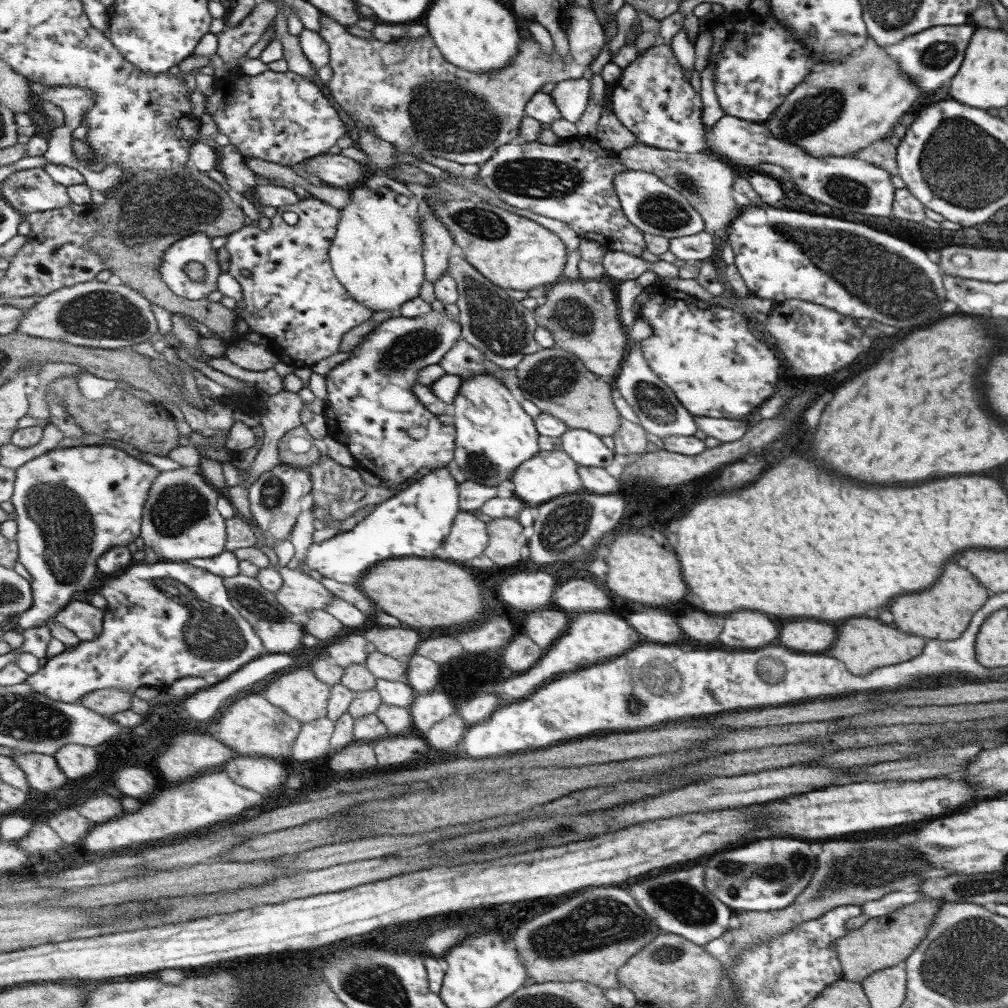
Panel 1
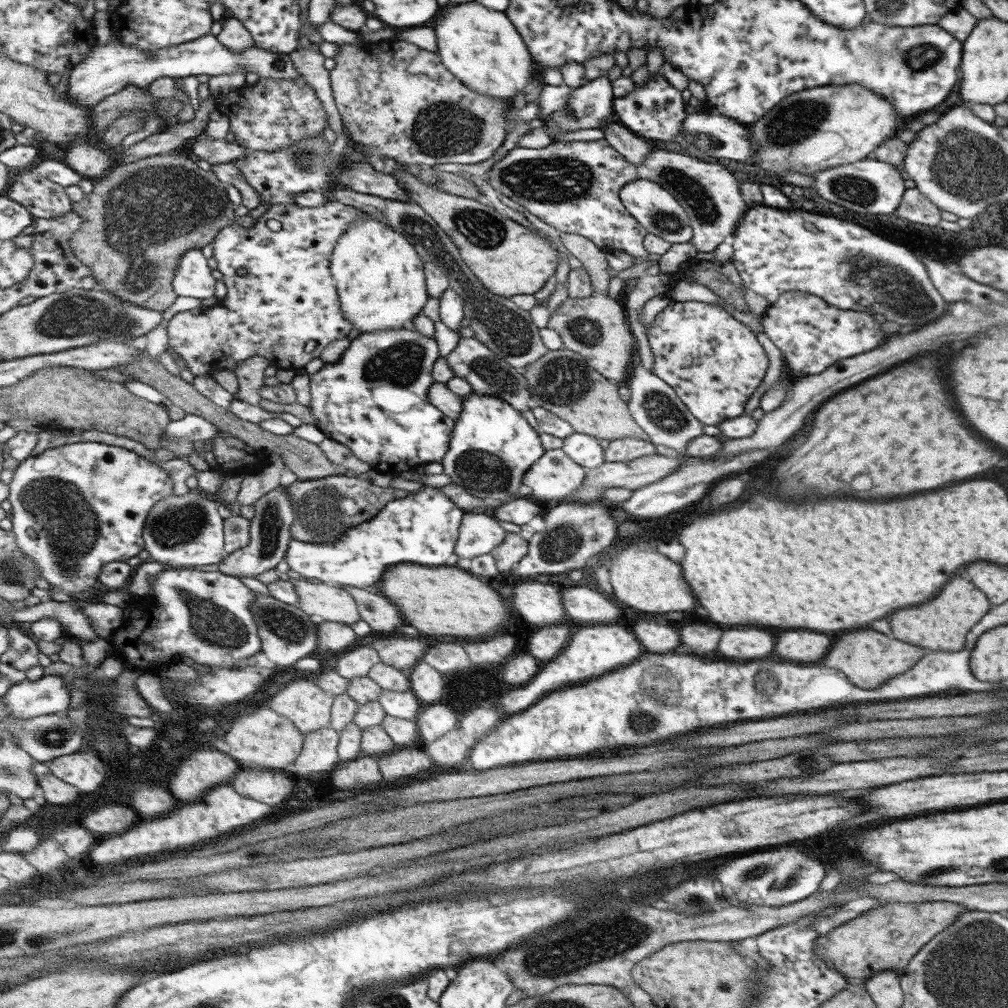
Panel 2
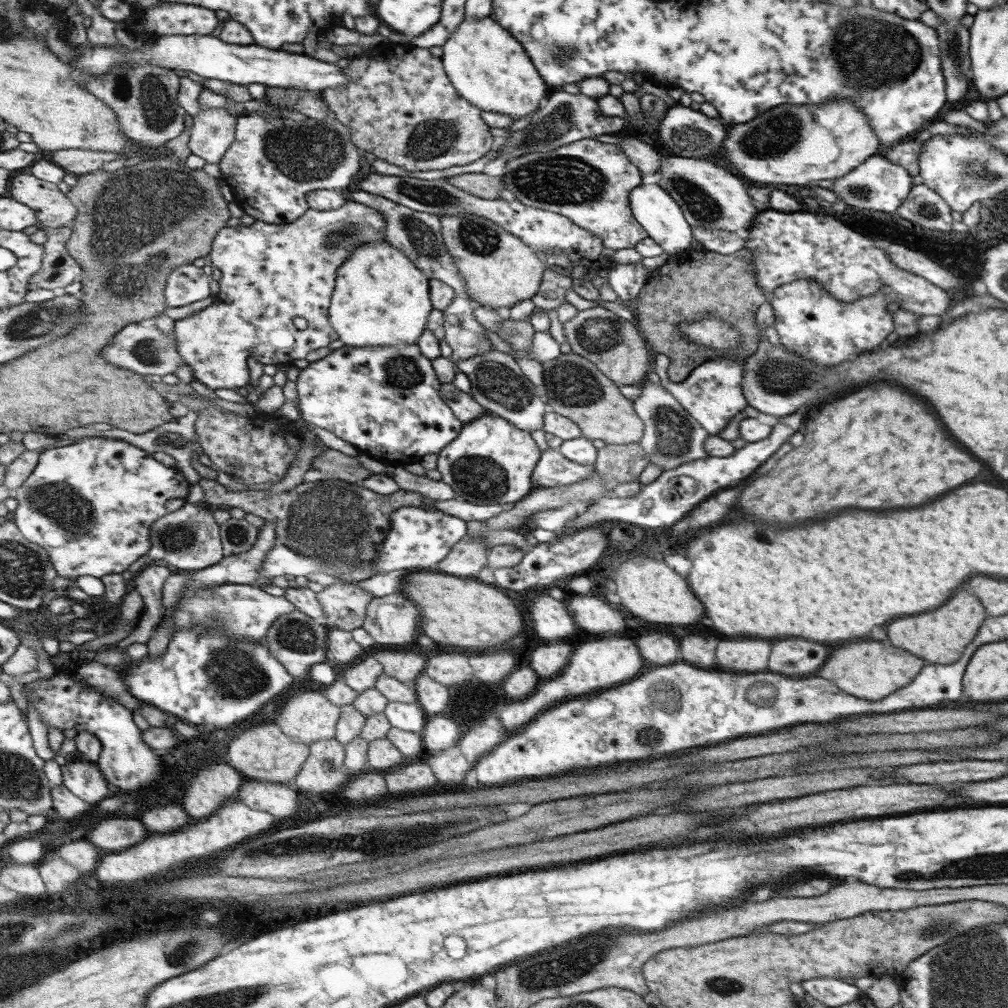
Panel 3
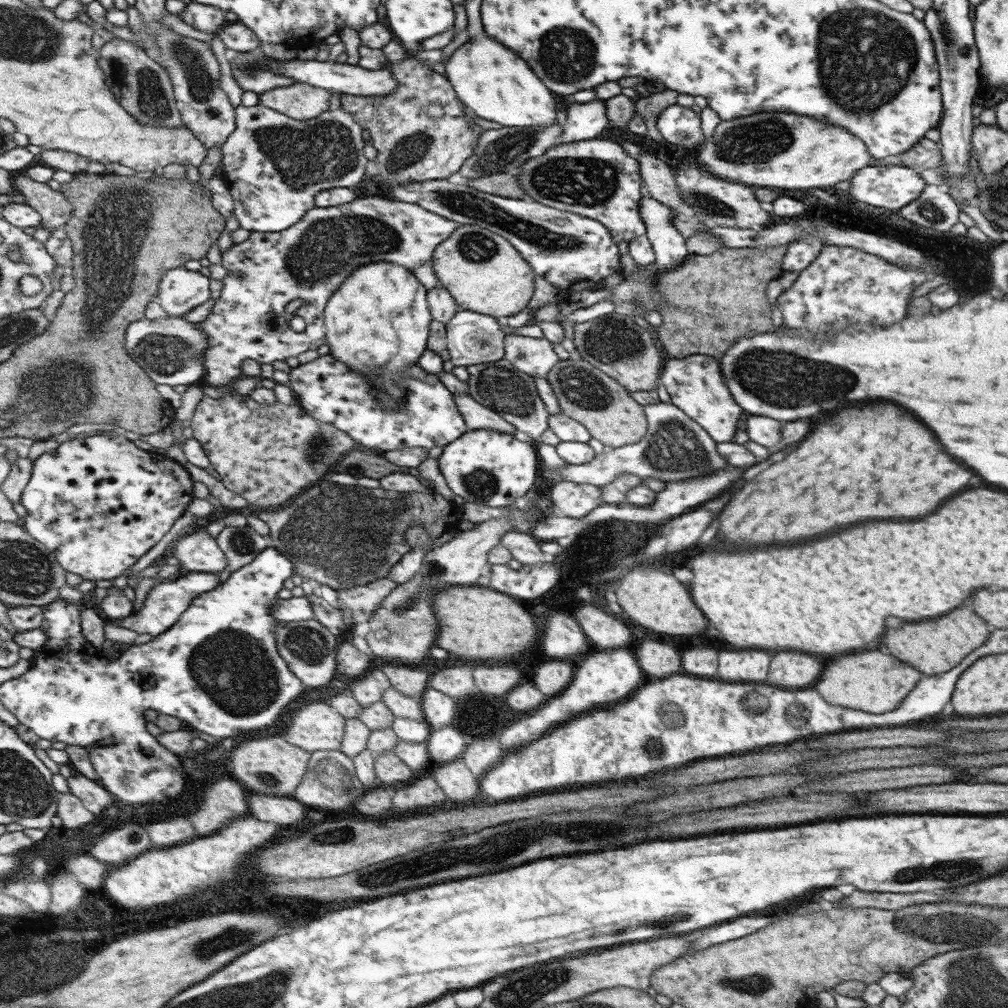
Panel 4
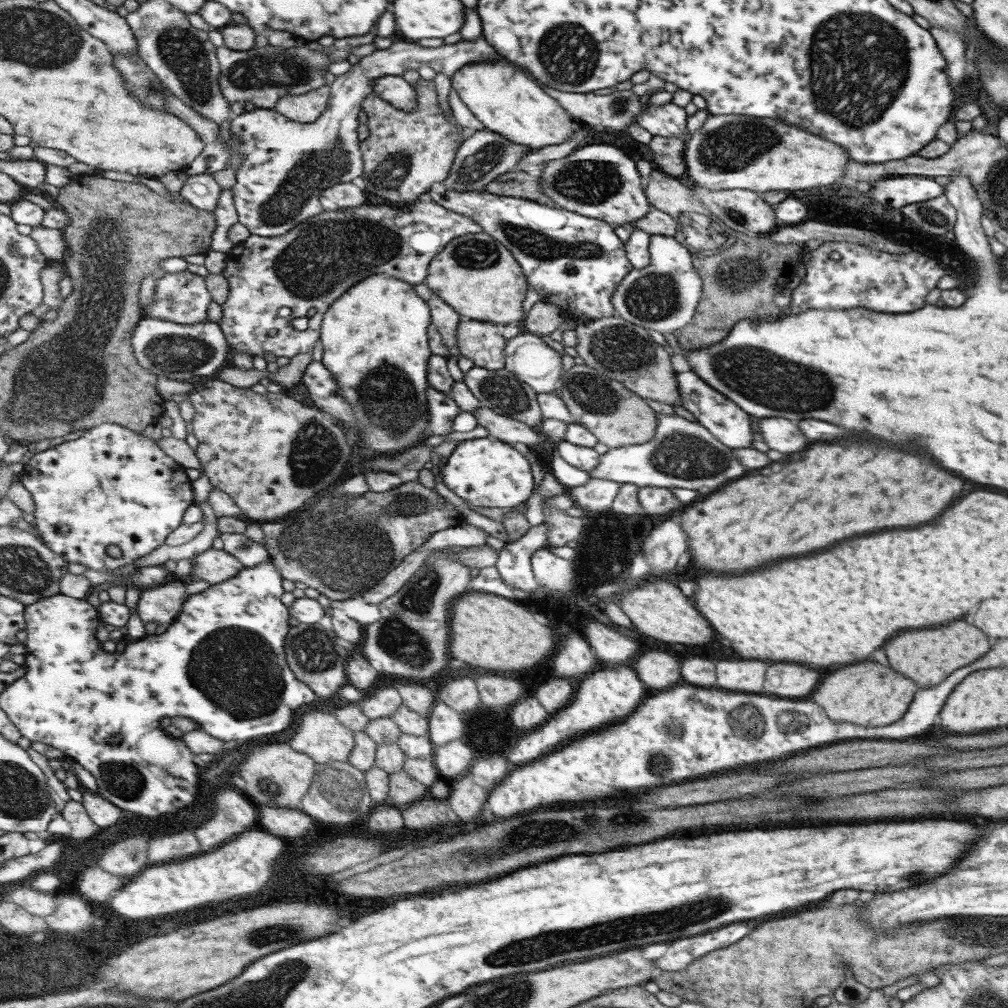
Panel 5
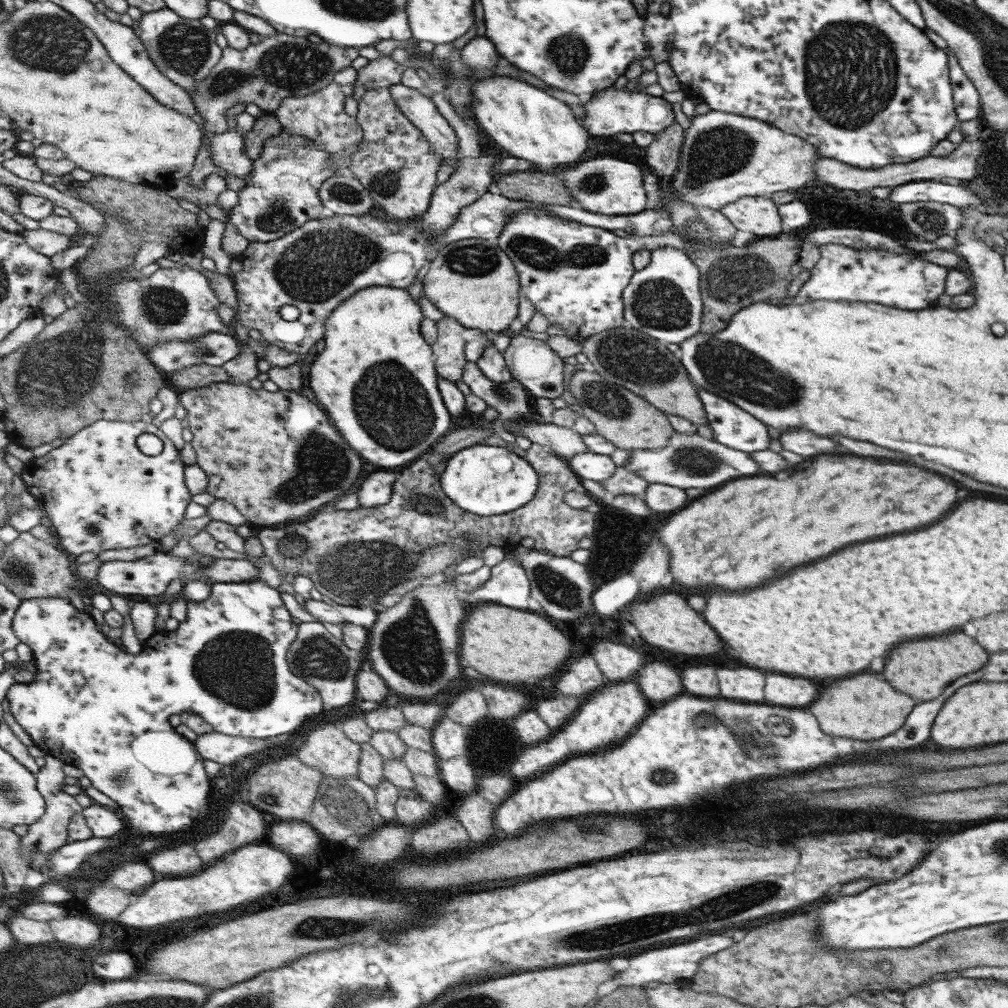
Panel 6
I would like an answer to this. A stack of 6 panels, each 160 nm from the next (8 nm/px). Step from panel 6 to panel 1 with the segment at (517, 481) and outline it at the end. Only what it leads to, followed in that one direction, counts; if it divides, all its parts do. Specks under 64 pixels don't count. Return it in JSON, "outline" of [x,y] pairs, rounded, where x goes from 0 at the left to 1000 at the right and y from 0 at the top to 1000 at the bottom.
{"outline":[[[489,370],[467,372],[458,376],[458,384],[448,403],[450,422],[452,425],[452,447],[449,462],[455,462],[467,470],[465,475],[482,481],[495,482],[501,476],[508,476],[508,470],[519,457],[533,452],[537,448],[535,428],[529,415],[519,407],[519,403],[511,397],[509,389],[501,383]]]}

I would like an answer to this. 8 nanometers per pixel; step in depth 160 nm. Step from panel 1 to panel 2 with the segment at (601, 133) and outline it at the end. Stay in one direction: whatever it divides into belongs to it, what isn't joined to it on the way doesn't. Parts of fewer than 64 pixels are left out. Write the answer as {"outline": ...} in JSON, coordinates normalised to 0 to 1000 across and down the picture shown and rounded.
{"outline":[[[614,119],[599,123],[596,127],[604,143],[613,149],[622,160],[639,164],[640,157],[646,153],[648,142],[630,133]]]}

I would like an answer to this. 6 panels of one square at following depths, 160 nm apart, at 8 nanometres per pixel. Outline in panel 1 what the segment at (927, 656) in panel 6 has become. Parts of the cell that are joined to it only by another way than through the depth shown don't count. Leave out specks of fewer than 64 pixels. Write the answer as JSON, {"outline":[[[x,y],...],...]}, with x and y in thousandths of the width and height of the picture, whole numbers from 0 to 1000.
{"outline":[[[939,558],[924,583],[888,593],[882,605],[886,609],[886,619],[896,627],[906,627],[908,631],[918,631],[922,635],[949,635],[963,610],[978,596],[980,590],[978,583],[957,563],[949,562],[947,558]]]}

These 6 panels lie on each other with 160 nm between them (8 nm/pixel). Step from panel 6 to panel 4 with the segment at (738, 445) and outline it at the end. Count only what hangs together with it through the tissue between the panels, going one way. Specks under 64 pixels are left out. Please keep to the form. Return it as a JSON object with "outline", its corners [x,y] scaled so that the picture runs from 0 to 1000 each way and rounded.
{"outline":[[[686,352],[680,356],[666,356],[657,372],[657,382],[674,407],[688,417],[708,437],[723,438],[735,421],[737,406],[727,397],[720,377],[713,371],[709,355]]]}

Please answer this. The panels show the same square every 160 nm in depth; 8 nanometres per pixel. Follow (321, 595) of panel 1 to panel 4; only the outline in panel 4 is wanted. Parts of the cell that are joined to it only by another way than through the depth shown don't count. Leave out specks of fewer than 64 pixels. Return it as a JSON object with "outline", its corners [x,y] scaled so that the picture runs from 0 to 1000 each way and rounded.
{"outline":[[[380,573],[362,581],[332,584],[336,604],[344,604],[347,612],[344,614],[348,621],[363,617],[367,614],[367,608],[373,606],[388,586],[395,583],[396,578]]]}

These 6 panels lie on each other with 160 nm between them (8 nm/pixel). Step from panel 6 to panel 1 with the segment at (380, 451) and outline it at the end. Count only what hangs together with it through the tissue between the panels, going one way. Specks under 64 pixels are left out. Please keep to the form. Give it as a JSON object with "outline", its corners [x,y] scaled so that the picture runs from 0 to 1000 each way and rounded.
{"outline":[[[380,173],[366,175],[361,184],[346,189],[347,199],[339,206],[335,232],[327,246],[329,265],[354,300],[371,309],[389,309],[389,313],[394,313],[400,302],[416,296],[423,277],[422,234],[417,223],[421,203],[413,199],[402,182]]]}

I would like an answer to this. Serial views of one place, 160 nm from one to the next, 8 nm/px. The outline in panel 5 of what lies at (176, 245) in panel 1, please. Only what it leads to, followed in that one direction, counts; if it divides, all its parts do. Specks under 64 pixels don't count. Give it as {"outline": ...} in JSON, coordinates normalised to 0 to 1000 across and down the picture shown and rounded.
{"outline":[[[185,268],[165,271],[162,276],[155,279],[151,300],[143,307],[144,313],[178,321],[197,321],[207,318],[205,317],[205,306],[211,299],[211,293],[201,274]]]}

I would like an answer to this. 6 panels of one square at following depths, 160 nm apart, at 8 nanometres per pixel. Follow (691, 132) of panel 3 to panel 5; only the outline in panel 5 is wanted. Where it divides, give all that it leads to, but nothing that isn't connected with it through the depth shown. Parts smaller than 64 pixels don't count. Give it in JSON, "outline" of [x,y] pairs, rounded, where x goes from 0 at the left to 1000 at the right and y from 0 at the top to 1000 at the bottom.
{"outline":[[[666,101],[654,105],[642,102],[629,122],[644,129],[647,135],[680,138],[684,133],[680,128],[682,115],[680,107]]]}

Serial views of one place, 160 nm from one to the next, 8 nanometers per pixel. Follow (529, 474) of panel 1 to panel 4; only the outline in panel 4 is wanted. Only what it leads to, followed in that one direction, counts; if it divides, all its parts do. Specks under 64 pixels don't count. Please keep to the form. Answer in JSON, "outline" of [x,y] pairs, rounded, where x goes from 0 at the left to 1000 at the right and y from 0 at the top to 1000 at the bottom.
{"outline":[[[653,398],[640,402],[639,408],[643,413],[643,430],[636,438],[600,445],[582,460],[561,461],[556,466],[558,476],[597,483],[615,470],[626,469],[637,475],[648,473],[658,478],[678,477],[720,463],[717,454],[711,450],[708,437],[668,400]]]}

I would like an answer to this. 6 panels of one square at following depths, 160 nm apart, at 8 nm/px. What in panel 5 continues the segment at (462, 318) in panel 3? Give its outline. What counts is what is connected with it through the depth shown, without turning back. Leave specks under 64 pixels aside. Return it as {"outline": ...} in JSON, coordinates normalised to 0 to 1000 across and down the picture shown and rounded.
{"outline":[[[459,316],[453,324],[453,341],[457,353],[466,355],[473,363],[485,367],[497,367],[502,363],[503,336],[499,333],[496,322],[490,319]]]}

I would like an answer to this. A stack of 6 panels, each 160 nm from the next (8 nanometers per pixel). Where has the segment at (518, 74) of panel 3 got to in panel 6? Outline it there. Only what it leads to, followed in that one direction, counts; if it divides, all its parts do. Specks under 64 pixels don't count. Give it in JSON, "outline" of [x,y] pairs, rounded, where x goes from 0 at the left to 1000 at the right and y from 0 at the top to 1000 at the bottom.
{"outline":[[[487,74],[474,80],[469,85],[470,115],[499,154],[525,159],[529,169],[552,174],[576,161],[585,131],[561,101],[518,78]]]}

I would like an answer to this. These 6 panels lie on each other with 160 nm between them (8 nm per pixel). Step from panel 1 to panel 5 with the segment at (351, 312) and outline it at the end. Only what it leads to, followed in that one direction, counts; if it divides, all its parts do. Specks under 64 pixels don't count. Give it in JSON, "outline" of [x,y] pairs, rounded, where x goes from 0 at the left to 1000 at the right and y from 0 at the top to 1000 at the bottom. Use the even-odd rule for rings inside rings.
{"outline":[[[419,197],[407,203],[364,200],[355,205],[320,209],[294,223],[284,233],[264,235],[250,232],[244,240],[233,243],[225,251],[220,269],[229,285],[227,298],[220,303],[218,319],[228,341],[228,355],[235,349],[246,349],[249,353],[269,350],[275,355],[309,350],[313,341],[319,337],[319,319],[323,310],[327,309],[336,294],[340,294],[356,278],[383,272],[403,278],[413,285],[422,280],[428,260],[449,237],[477,229],[480,228],[468,216]],[[281,305],[289,306],[289,314],[275,313],[275,308]],[[303,314],[307,320],[302,328],[291,325],[291,315]]]}

